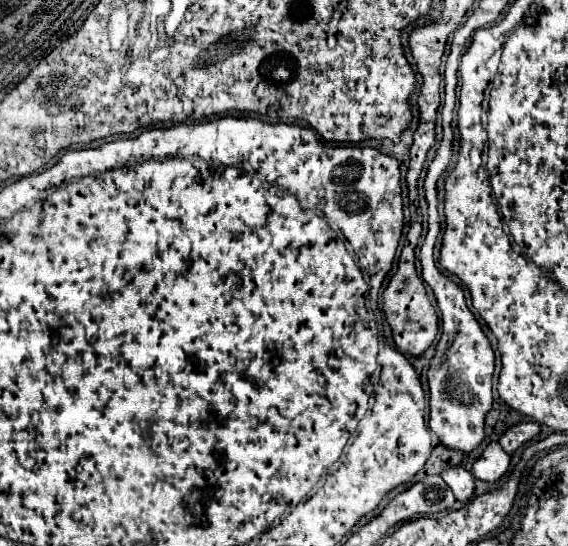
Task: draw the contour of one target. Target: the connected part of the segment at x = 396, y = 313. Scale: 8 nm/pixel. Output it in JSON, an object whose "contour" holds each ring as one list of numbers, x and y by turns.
{"contour":[[409,228,405,246,399,256,399,268,383,292,383,312,385,312,385,318,391,326,391,330,393,330,395,346,403,354,411,354,411,356,423,354,431,346,431,342,435,340,435,336,439,332,437,312,433,310,427,290,425,290,425,286,417,274,417,268,415,268,415,246,417,246,419,236,421,236,421,228]]}

